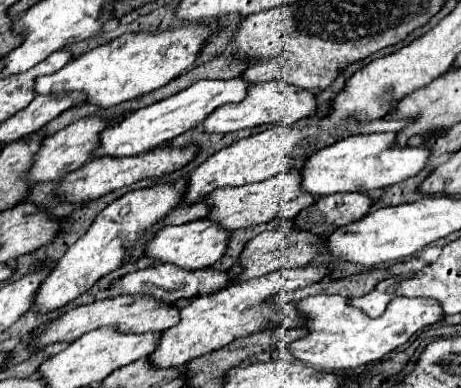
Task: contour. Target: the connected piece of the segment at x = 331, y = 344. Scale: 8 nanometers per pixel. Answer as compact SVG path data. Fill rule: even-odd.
M311 296L303 298L297 308L309 316L305 328L309 336L293 342L289 350L305 362L307 366L319 370L355 370L359 366L367 366L371 362L381 360L395 348L403 346L417 330L437 324L445 318L445 312L437 300L429 298L393 298L387 310L379 318L367 316L363 310L349 306L343 296Z

